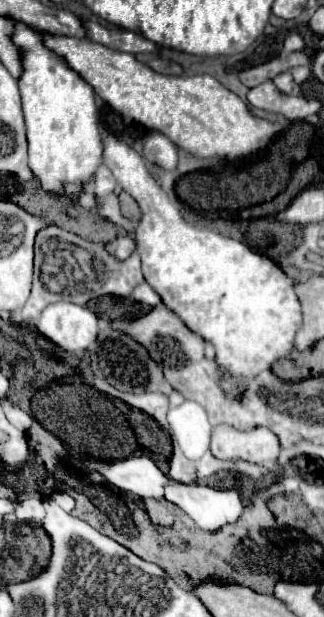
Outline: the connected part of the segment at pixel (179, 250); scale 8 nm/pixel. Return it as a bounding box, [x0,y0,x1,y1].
[104,134,302,398]

